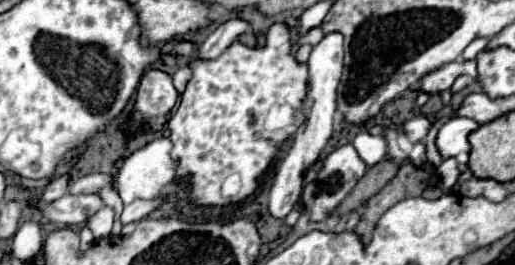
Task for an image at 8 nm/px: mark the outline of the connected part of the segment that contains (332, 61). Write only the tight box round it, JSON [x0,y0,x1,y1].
[268,33,344,219]

